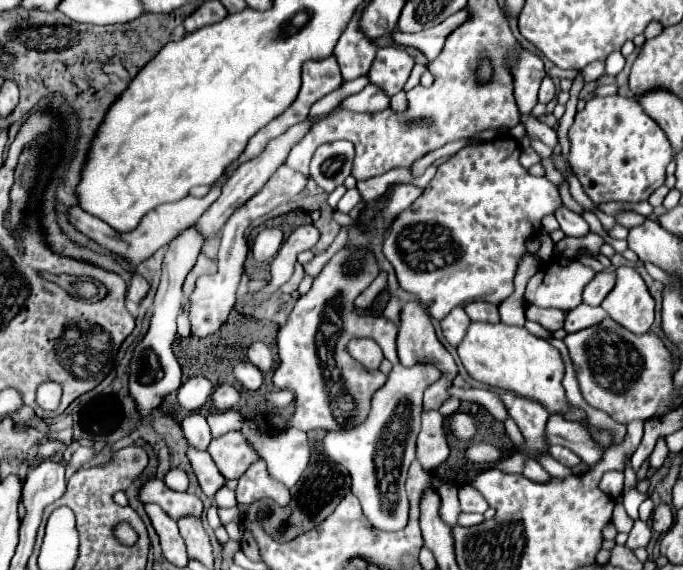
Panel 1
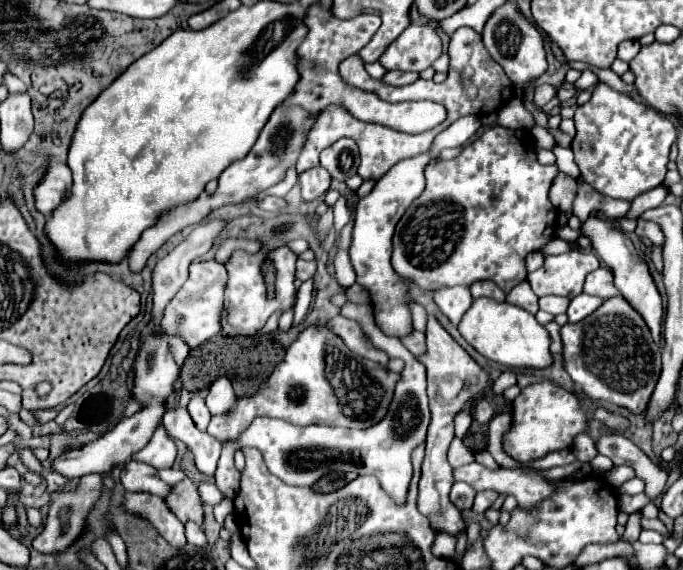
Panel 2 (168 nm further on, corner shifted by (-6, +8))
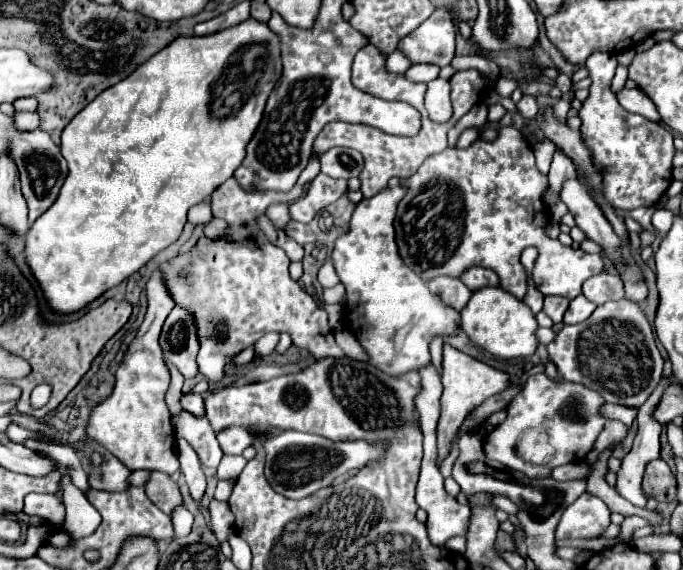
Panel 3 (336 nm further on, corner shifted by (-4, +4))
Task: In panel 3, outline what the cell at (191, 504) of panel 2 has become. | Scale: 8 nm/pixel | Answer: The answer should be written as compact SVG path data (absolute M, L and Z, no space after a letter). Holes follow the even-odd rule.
M153 472L149 484L145 484L145 492L149 500L165 514L171 514L177 506L183 506L183 496L179 492L179 486L177 482L173 482L169 474Z

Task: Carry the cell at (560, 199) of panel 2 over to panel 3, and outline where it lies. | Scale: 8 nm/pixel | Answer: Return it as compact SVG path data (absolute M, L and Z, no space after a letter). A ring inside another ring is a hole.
M555 154L551 170L549 170L549 194L559 198L565 180L575 178L575 176L577 176L577 172L575 172L573 162L567 156L563 156L563 154Z

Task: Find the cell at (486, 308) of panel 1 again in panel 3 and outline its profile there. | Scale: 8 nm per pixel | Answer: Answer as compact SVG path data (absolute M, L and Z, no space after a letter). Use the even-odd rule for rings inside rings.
M469 268L469 272L465 272L465 276L461 276L461 280L471 292L485 288L485 286L499 286L497 274L485 270L485 268Z

